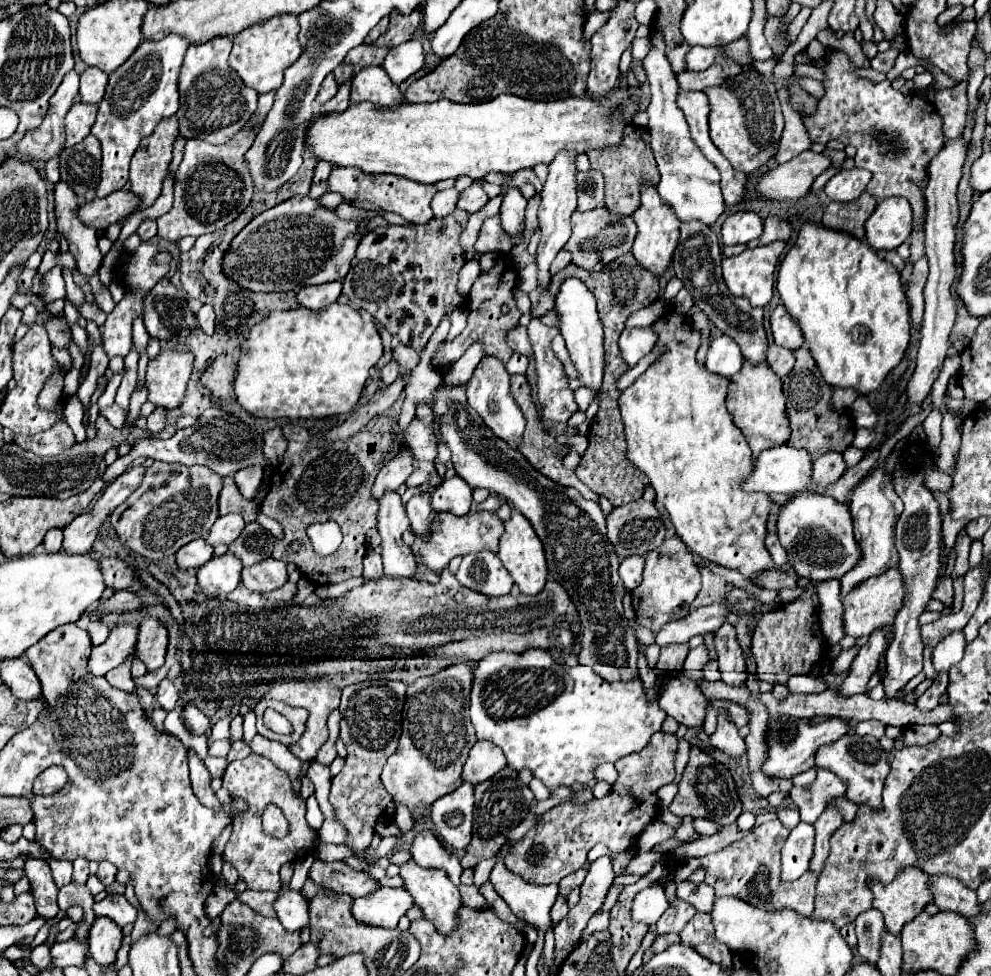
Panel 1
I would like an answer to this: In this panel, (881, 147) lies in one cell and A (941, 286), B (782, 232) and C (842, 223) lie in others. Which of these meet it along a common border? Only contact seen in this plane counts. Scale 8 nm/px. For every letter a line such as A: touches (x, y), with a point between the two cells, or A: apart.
A: touches (924, 220)
B: apart
C: touches (871, 195)

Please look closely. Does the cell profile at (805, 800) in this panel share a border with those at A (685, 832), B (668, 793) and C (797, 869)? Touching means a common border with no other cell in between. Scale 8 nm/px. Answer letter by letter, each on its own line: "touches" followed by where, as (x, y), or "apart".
A: apart
B: apart
C: touches (807, 822)

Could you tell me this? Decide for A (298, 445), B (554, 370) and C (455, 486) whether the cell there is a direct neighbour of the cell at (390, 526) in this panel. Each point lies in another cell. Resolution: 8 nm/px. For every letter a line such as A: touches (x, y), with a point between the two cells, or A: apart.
A: touches (377, 511)
B: apart
C: apart

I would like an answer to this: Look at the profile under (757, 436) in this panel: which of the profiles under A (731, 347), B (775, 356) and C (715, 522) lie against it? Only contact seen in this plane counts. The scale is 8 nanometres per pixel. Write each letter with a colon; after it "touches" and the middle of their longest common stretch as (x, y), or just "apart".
A: touches (739, 370)
B: touches (773, 370)
C: touches (735, 422)

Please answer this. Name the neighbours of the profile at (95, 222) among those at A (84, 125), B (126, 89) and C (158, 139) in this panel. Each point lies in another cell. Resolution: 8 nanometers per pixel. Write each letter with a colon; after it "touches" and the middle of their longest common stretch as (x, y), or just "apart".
A: apart
B: touches (109, 193)
C: touches (138, 200)

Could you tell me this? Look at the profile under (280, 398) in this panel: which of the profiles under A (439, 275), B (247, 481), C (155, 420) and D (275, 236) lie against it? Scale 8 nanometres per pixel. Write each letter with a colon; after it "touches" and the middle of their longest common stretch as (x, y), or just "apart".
A: touches (354, 308)
B: apart
C: apart
D: touches (319, 284)

